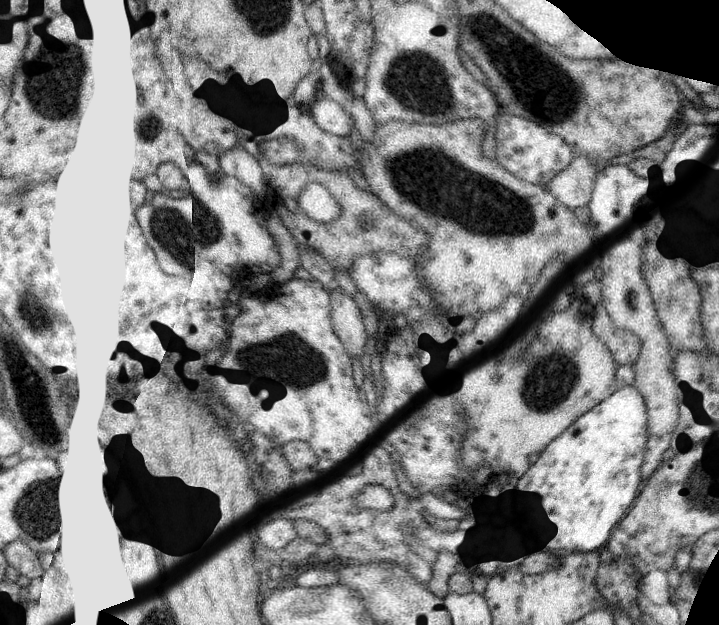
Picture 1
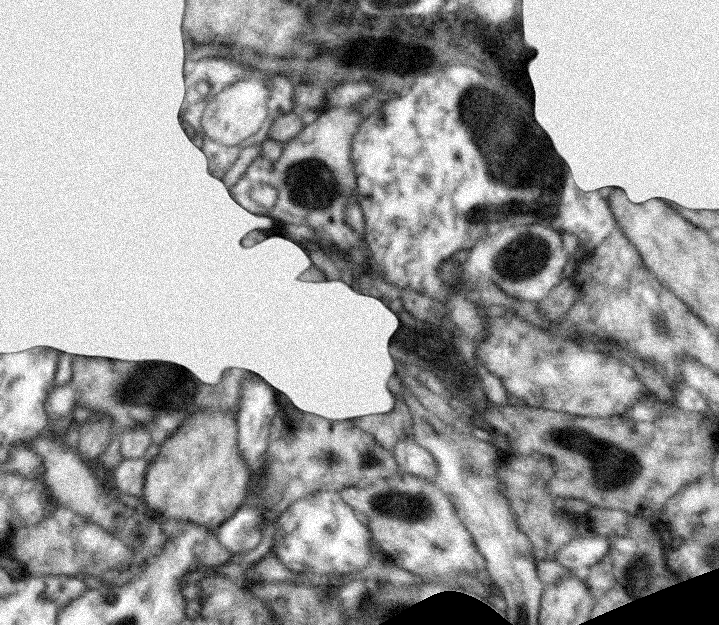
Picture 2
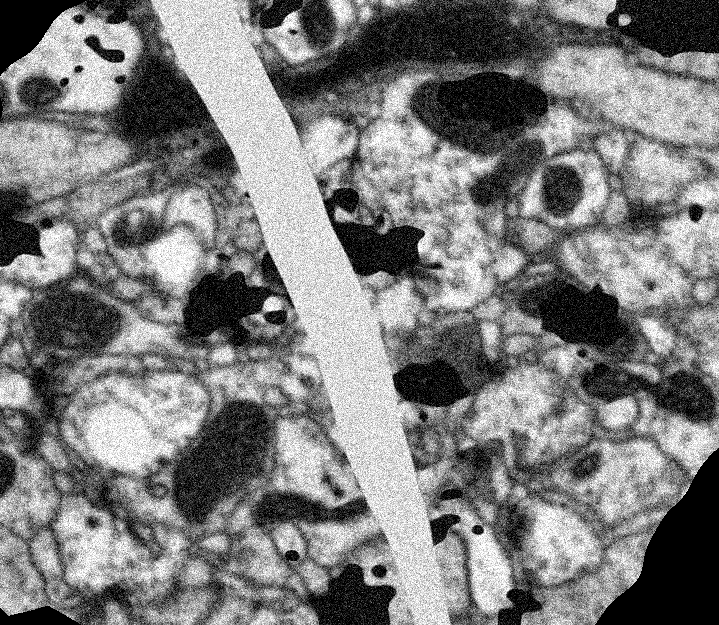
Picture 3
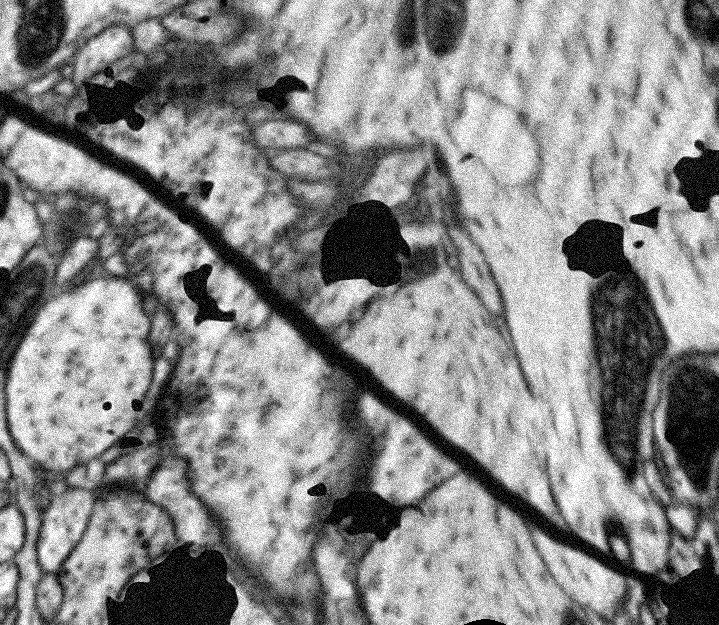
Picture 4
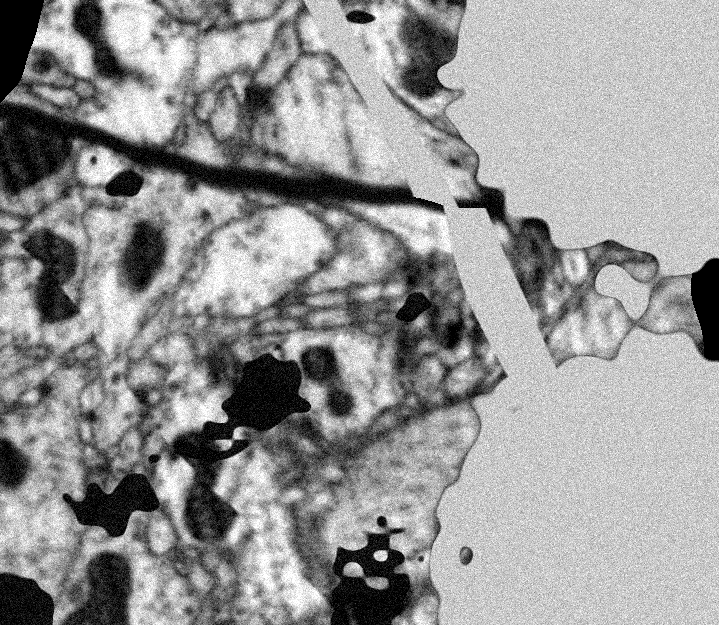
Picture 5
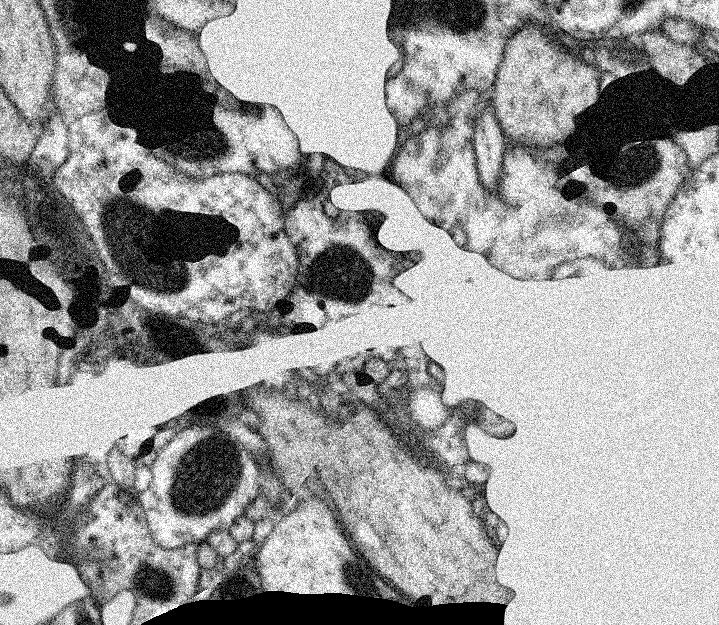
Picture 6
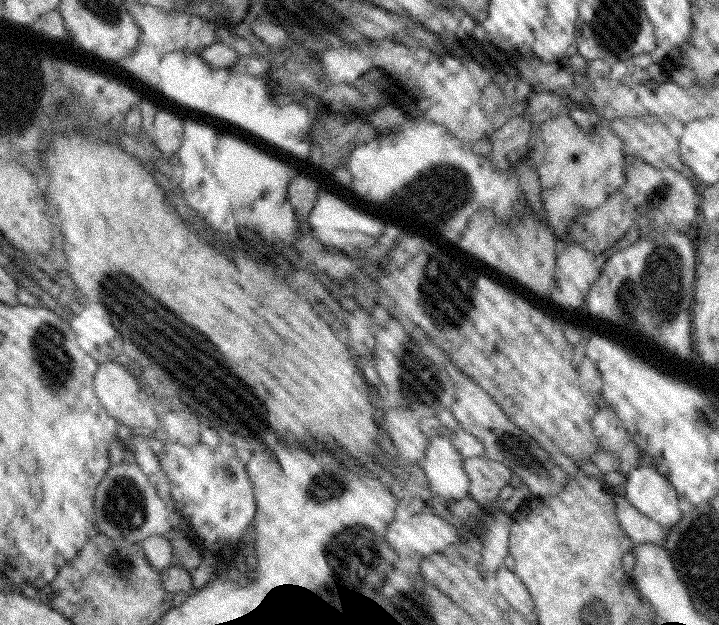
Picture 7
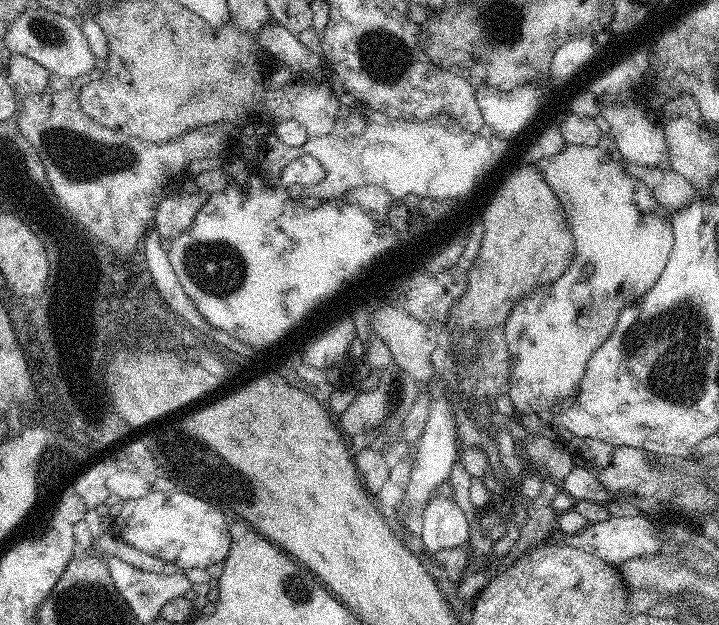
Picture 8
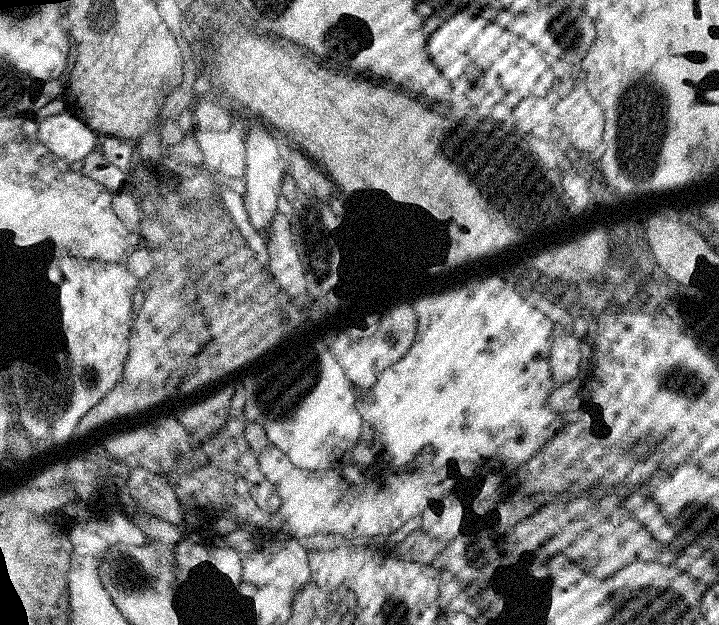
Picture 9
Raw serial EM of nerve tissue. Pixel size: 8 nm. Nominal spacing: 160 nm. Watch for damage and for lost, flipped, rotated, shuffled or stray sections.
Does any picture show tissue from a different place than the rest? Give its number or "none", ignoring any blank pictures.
4

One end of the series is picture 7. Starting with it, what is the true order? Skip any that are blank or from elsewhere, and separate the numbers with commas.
7, 9, 8, 5, 1, 6, 2, 3

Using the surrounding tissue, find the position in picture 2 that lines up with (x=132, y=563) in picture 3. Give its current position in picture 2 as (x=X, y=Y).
(x=21, y=360)

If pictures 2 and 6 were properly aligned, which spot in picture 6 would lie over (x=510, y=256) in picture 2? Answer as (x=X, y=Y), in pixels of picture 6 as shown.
(x=191, y=142)

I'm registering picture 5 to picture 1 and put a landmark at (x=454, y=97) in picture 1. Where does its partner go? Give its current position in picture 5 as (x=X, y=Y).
(x=63, y=230)

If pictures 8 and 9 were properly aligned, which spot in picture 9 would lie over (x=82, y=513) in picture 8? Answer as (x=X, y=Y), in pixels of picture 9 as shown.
(x=582, y=68)

